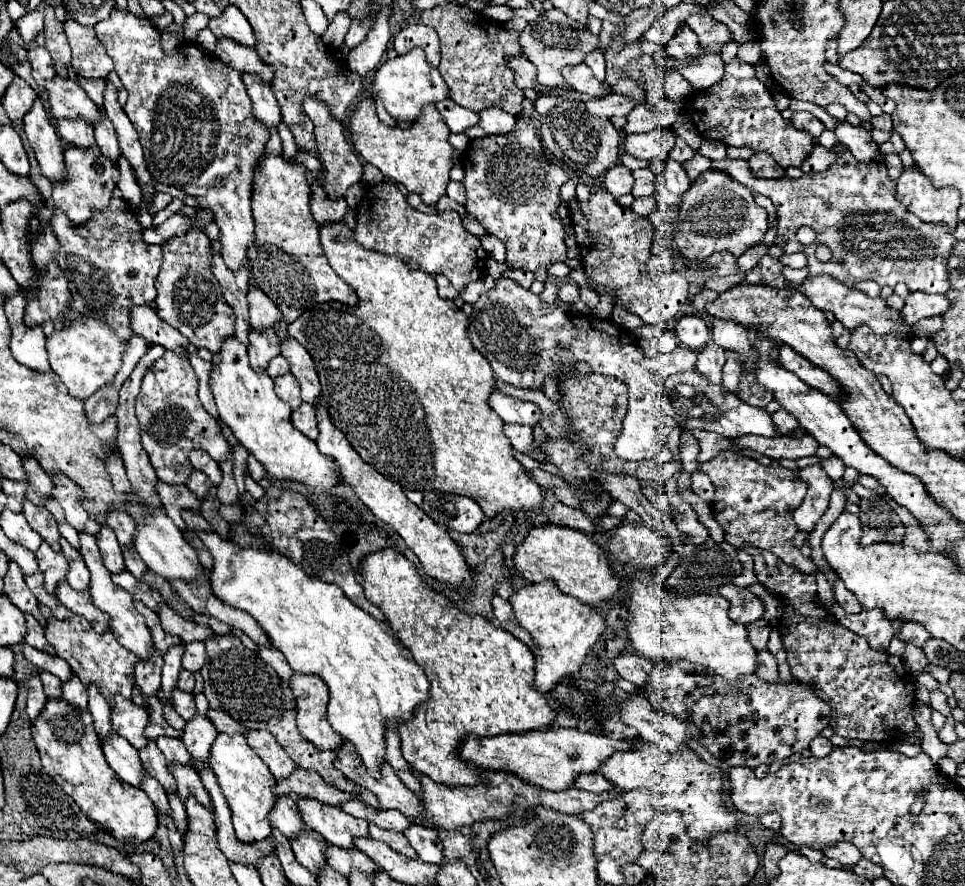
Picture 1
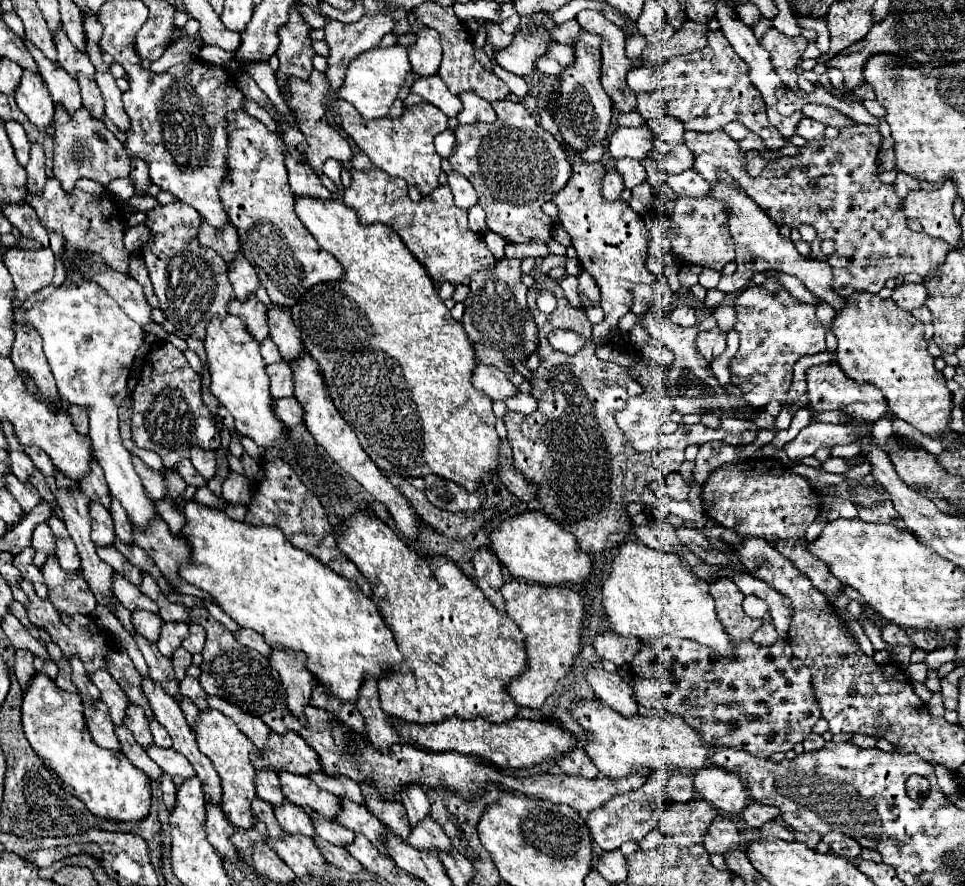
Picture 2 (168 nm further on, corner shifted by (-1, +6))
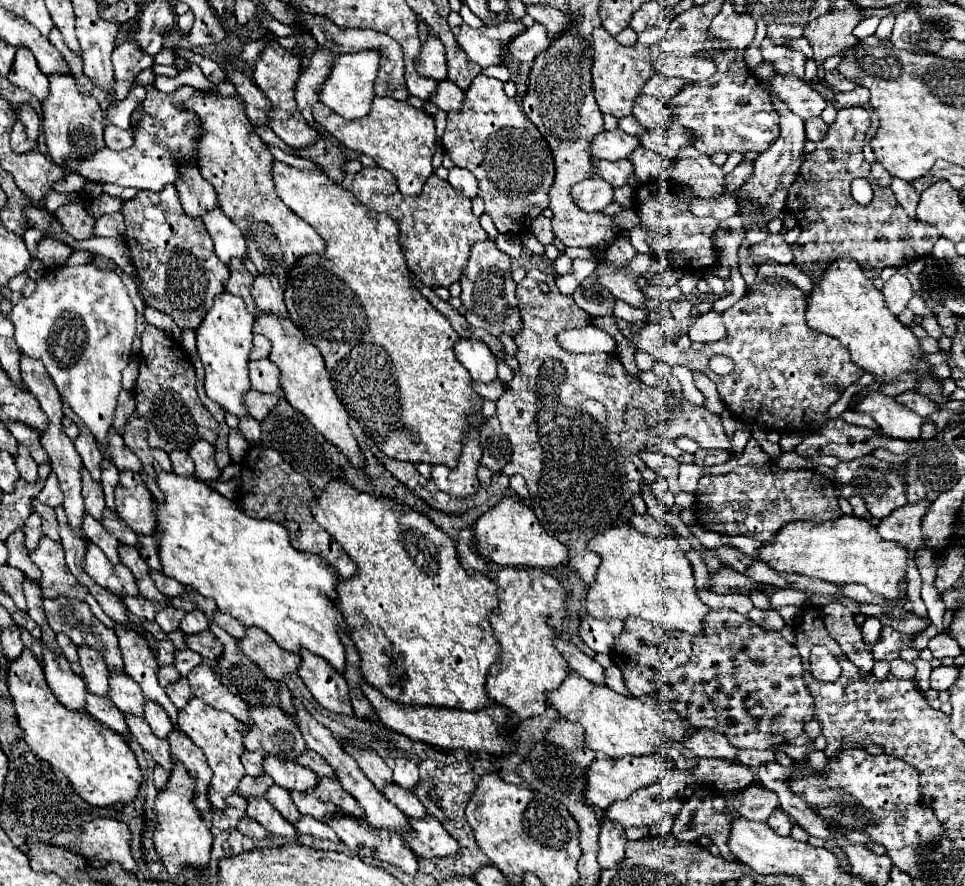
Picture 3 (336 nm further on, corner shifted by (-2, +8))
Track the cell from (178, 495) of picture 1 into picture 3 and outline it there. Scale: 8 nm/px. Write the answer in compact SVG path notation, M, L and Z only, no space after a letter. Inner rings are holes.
M115 430L109 434L109 458L119 470L131 470L137 474L143 472L141 460L125 446L123 438Z

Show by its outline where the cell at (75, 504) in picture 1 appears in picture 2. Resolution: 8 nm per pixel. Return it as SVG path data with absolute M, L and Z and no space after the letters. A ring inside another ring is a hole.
M22 446L22 448L24 448L24 452L30 456L30 460L34 462L34 466L36 466L36 468L44 474L44 478L46 478L46 482L48 482L50 490L52 490L52 492L56 492L56 484L54 484L54 470L52 470L52 460L48 458L48 454L46 454L44 450L36 448L36 446L30 446L30 448Z

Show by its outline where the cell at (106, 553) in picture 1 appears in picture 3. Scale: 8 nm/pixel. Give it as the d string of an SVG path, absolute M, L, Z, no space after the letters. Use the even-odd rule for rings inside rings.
M85 468L81 470L83 474L83 498L85 498L85 512L93 516L97 522L103 520L103 510L105 510L105 500L103 500L103 488L99 482L93 482L89 472Z

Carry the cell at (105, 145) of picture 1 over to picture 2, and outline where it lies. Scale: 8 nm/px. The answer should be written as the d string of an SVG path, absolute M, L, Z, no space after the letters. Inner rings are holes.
M80 74L80 78L76 78L80 88L82 88L82 102L88 108L88 112L92 116L96 116L98 120L104 118L104 100L100 96L100 90L96 86L96 82L92 78L84 78L84 74Z

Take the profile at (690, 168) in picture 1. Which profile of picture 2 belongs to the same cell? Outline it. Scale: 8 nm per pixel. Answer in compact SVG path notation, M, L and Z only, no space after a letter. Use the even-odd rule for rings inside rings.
M684 144L682 146L674 146L668 154L660 154L660 152L652 150L650 156L656 160L658 168L668 172L668 174L680 174L682 170L688 170L694 164L692 152Z

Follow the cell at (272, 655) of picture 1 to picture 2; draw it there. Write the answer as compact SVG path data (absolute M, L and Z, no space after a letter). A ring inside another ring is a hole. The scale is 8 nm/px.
M242 628L242 630L234 632L234 638L236 638L238 642L242 642L244 646L248 646L248 648L252 648L252 650L264 654L264 656L270 654L270 646L264 642L264 638L262 638L258 632L250 630L250 628Z

